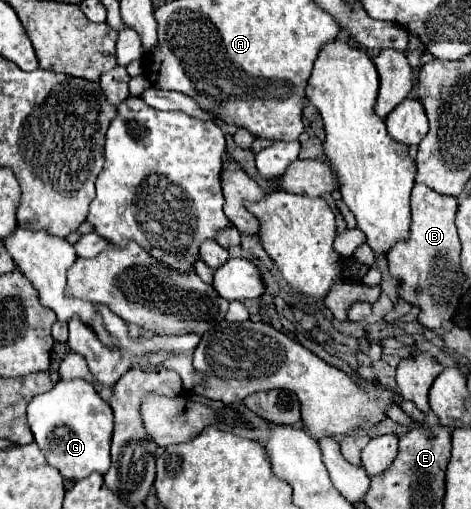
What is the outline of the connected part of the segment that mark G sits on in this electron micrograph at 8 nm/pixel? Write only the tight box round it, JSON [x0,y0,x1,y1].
[28,378,114,482]

